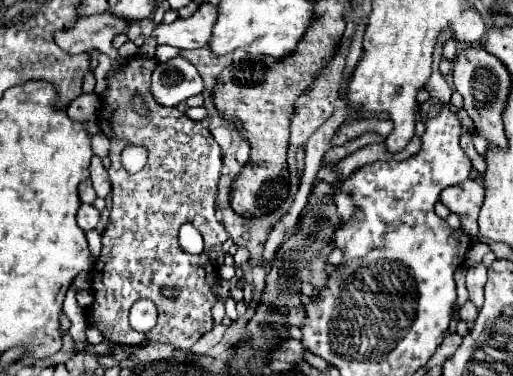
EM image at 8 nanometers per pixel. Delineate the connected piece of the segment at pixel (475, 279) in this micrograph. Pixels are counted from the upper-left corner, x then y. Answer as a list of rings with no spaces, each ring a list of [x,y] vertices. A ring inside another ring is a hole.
[[[478,264],[468,270],[466,288],[470,292],[470,300],[480,308],[484,302],[484,284],[486,284],[486,266]]]

